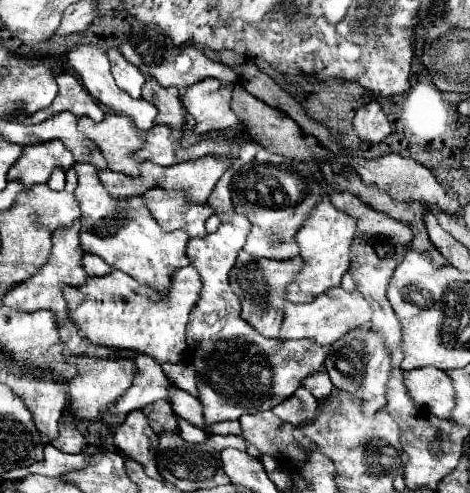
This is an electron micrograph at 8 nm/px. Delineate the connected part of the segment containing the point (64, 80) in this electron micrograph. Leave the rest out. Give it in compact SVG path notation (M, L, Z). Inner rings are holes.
M60 74L56 78L56 84L58 84L58 96L54 98L52 106L28 116L24 120L26 124L40 124L40 122L52 118L54 114L64 112L64 110L68 110L76 116L88 116L94 122L100 122L106 116L102 112L102 108L96 104L96 100L82 88L82 82L76 76Z

